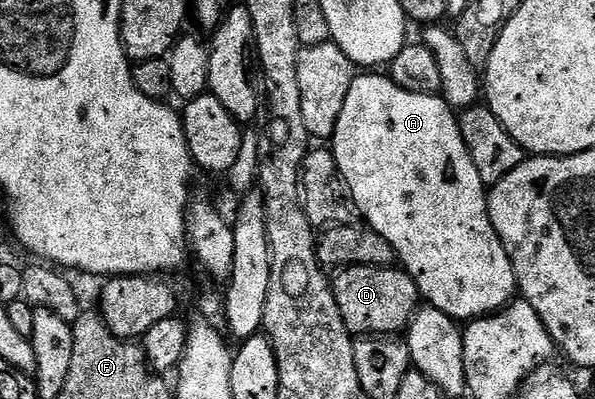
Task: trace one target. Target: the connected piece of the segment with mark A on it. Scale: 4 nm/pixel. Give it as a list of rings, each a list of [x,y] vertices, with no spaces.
[[[359,74],[349,86],[349,98],[345,98],[345,107],[341,110],[341,118],[337,120],[337,130],[333,137],[333,151],[337,158],[339,173],[351,192],[352,205],[358,215],[365,219],[366,227],[372,228],[385,242],[393,246],[402,271],[407,272],[419,288],[420,297],[430,307],[449,314],[456,322],[470,322],[480,316],[490,316],[491,313],[507,307],[517,296],[517,285],[513,274],[513,262],[509,262],[509,254],[493,226],[487,213],[488,189],[481,182],[481,174],[477,174],[477,166],[473,166],[473,158],[469,158],[469,150],[465,150],[465,138],[461,138],[458,115],[448,106],[442,95],[430,92],[414,92],[405,90],[393,82],[390,75]]]

